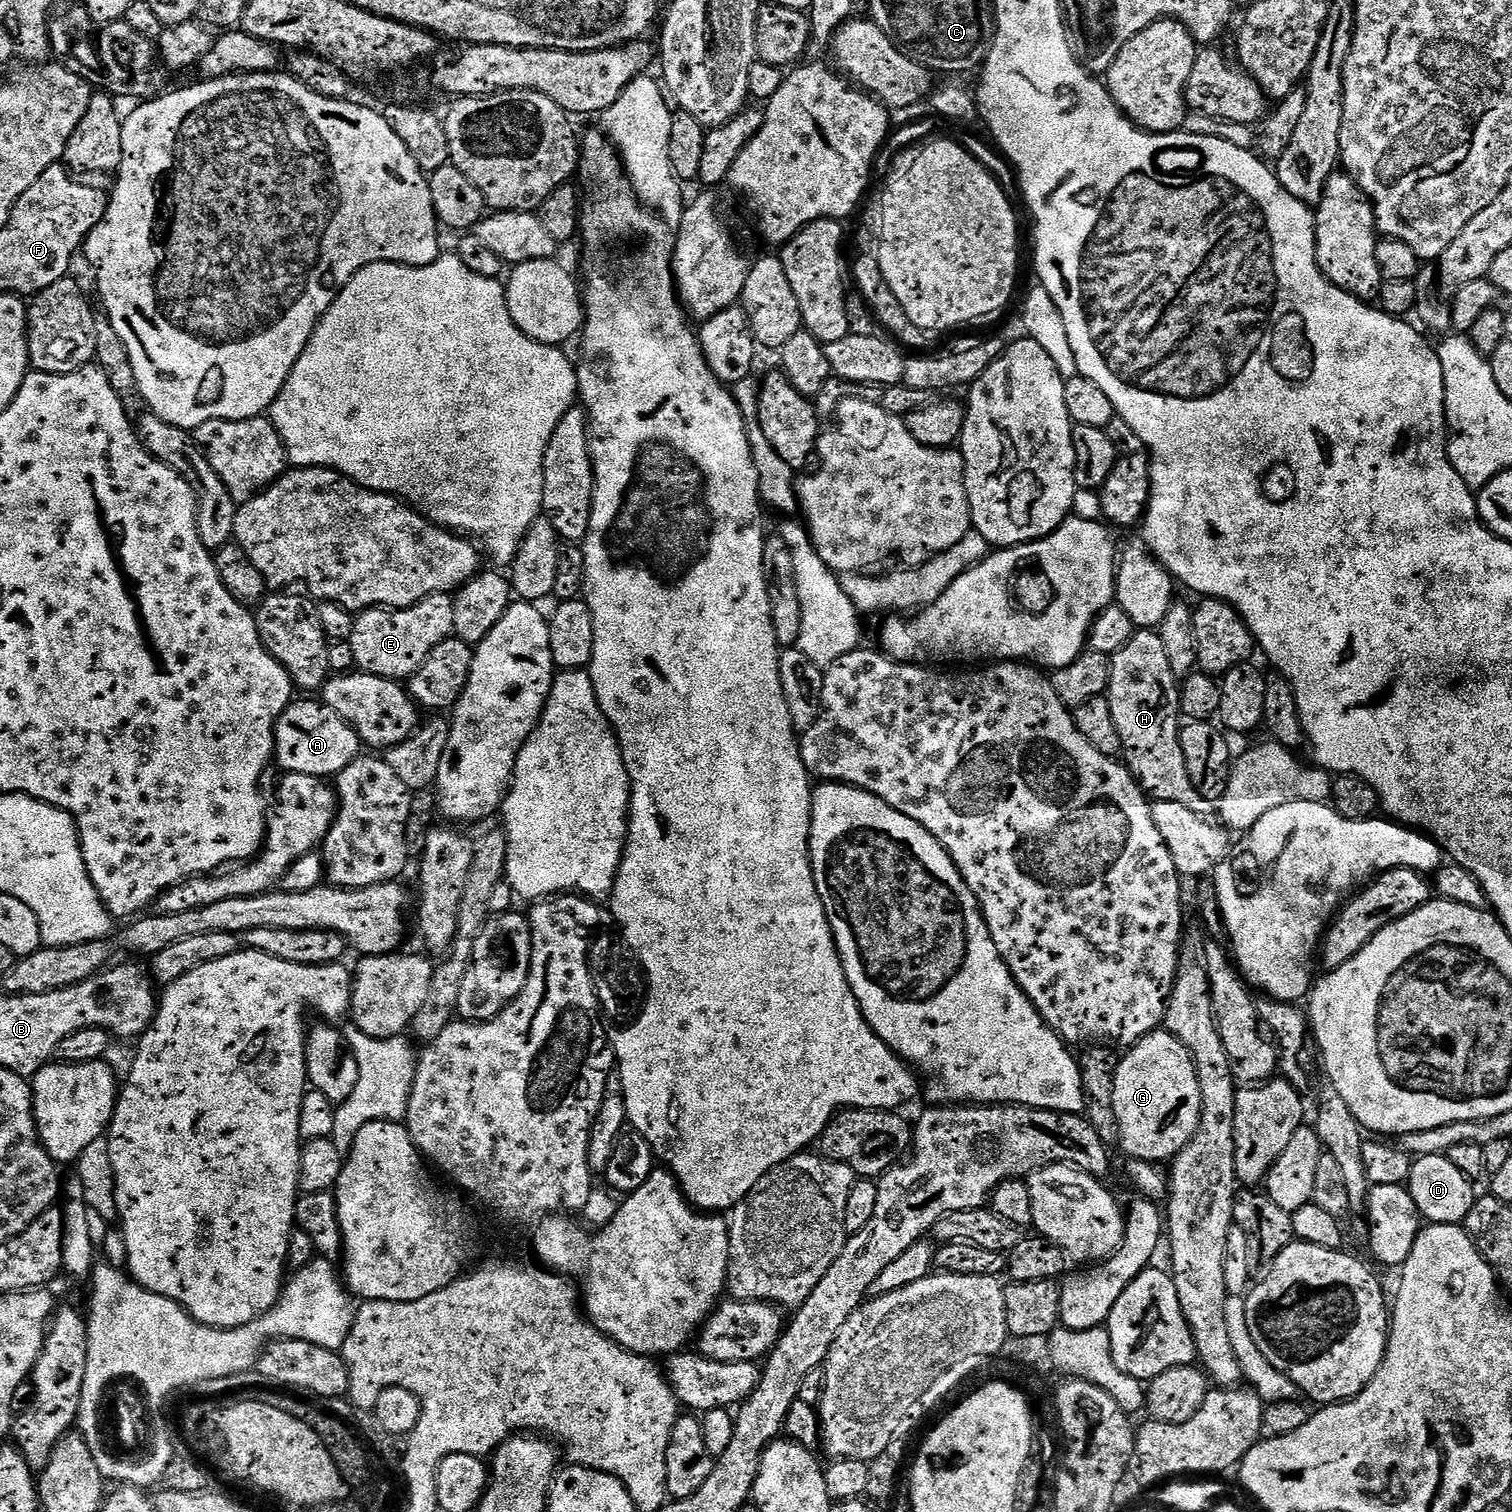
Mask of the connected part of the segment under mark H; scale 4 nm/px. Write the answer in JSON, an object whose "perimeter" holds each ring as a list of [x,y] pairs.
{"perimeter":[[[1138,630],[1110,659],[1112,670],[1106,695],[1118,738],[1122,738],[1122,760],[1128,771],[1153,801],[1179,802],[1186,810],[1194,810],[1194,814],[1211,817],[1213,801],[1207,800],[1194,786],[1186,754],[1182,754],[1180,684],[1174,670],[1170,670],[1170,658],[1166,658],[1159,631]]]}

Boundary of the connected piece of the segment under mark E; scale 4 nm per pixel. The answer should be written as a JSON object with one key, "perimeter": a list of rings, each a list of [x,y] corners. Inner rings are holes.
{"perimeter":[[[434,594],[422,602],[418,602],[409,608],[389,610],[387,608],[367,608],[359,613],[354,622],[354,634],[351,638],[354,650],[354,662],[356,668],[362,672],[369,672],[375,676],[381,676],[387,680],[407,681],[408,677],[417,672],[430,658],[430,654],[436,646],[449,639],[455,633],[454,600],[448,594]]]}

